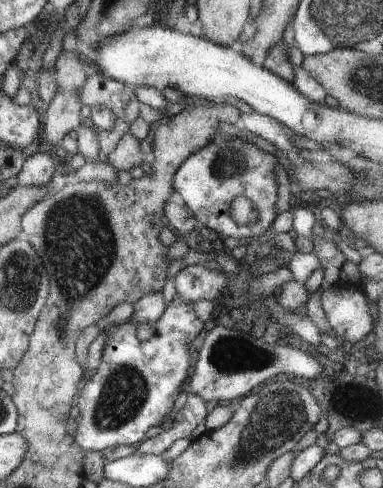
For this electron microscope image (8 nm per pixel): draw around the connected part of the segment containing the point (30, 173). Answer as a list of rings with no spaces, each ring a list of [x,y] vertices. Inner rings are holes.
[[[32,150],[16,177],[21,186],[43,186],[49,184],[54,174],[55,166],[48,150]]]

